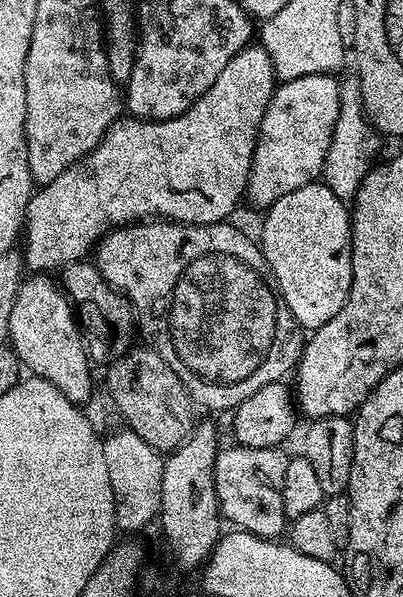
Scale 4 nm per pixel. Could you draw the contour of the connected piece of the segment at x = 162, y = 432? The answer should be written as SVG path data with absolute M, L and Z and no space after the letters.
M133 348L126 356L115 361L107 372L107 388L118 412L125 419L124 427L139 434L139 438L143 438L143 442L147 442L147 446L151 446L155 451L162 454L174 452L192 434L195 427L195 405L189 399L189 391L185 389L183 382L179 382L179 374L175 374L175 370L171 370L167 362L163 362L163 358L154 348Z

